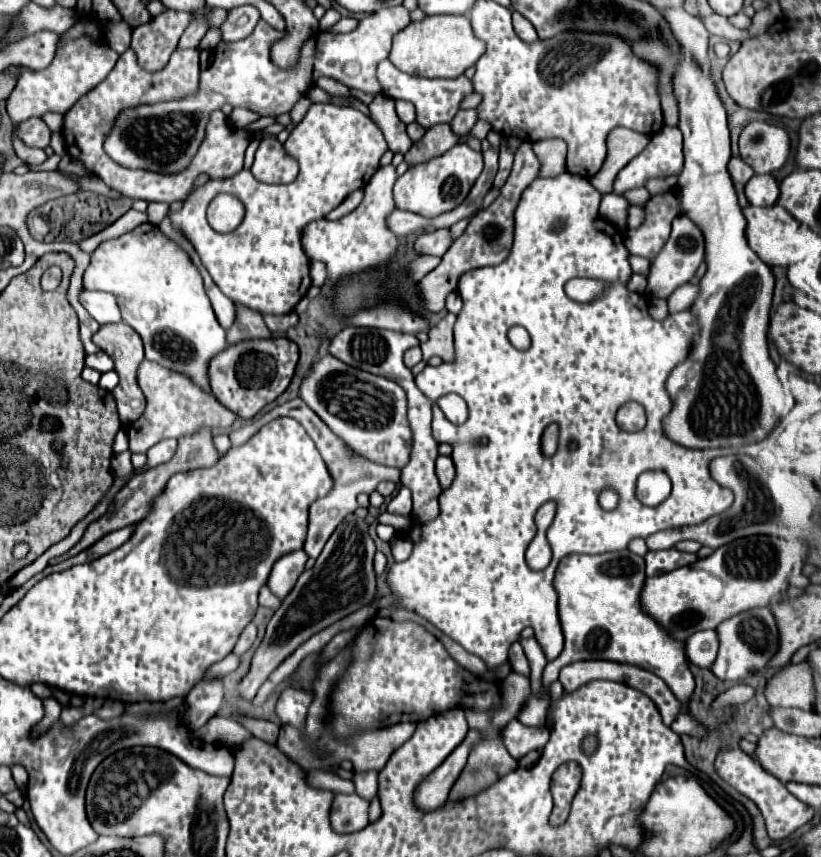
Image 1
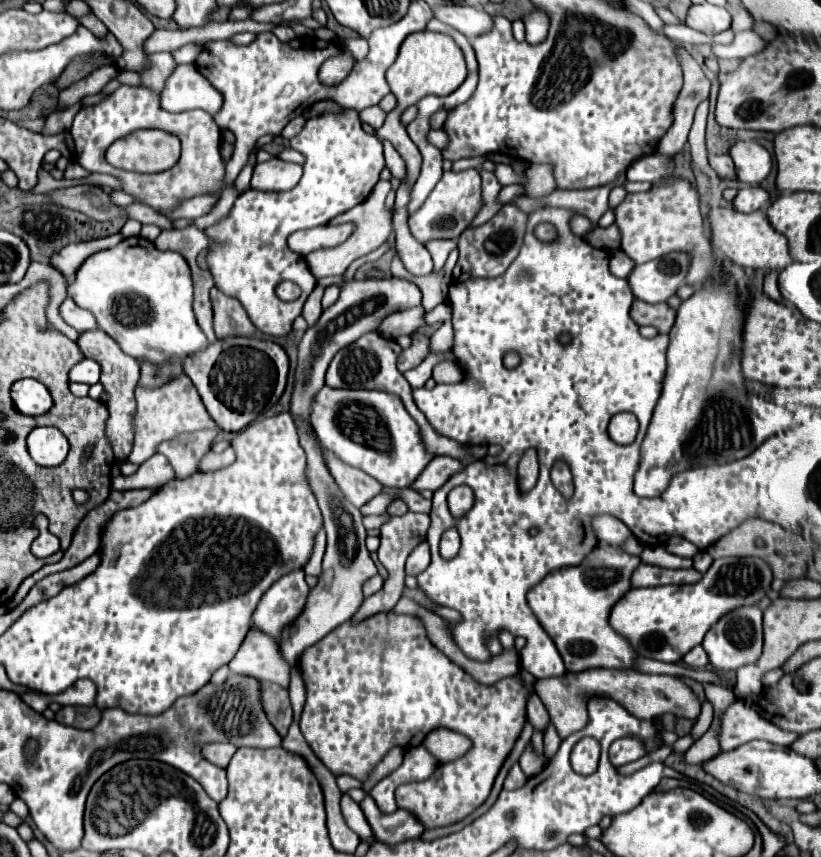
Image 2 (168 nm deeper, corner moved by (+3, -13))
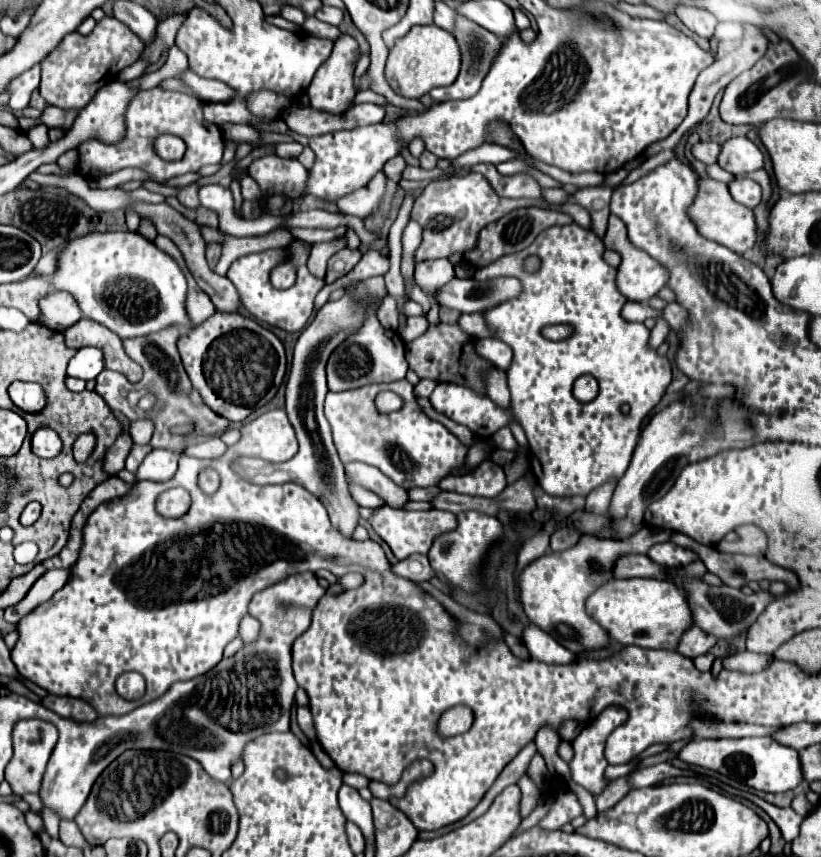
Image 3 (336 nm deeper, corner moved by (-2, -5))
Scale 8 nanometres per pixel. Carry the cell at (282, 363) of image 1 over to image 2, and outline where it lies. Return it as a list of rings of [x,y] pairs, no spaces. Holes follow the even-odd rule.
[[[258,338],[216,340],[204,352],[184,362],[184,372],[194,382],[206,410],[224,432],[232,434],[246,428],[278,402],[286,388],[288,370],[290,362],[286,352],[278,344]]]

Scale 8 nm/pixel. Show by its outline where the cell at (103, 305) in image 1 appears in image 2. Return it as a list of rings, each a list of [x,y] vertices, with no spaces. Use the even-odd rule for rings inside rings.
[[[66,298],[64,304],[60,306],[60,316],[78,332],[88,332],[88,330],[96,330],[98,322],[96,316],[84,308],[80,308],[78,304],[74,304],[72,298]]]

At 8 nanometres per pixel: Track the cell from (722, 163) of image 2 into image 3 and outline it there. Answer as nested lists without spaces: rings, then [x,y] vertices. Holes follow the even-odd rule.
[[[697,142],[693,148],[691,148],[693,156],[697,160],[701,160],[703,164],[715,164],[717,162],[717,156],[721,152],[721,146],[715,144],[715,142]]]

